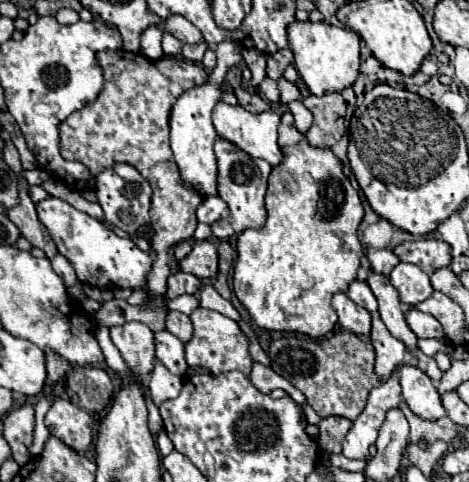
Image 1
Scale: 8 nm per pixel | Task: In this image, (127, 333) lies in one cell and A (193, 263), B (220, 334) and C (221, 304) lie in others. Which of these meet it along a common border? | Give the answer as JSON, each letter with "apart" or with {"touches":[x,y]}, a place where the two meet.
{"A":"apart","B":"apart","C":"apart"}

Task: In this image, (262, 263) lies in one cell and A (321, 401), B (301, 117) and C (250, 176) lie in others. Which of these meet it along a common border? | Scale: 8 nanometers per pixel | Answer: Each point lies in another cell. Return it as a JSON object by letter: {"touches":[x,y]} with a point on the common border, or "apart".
{"A":{"touches":[315,338]},"B":{"touches":[294,122]},"C":{"touches":[264,207]}}

